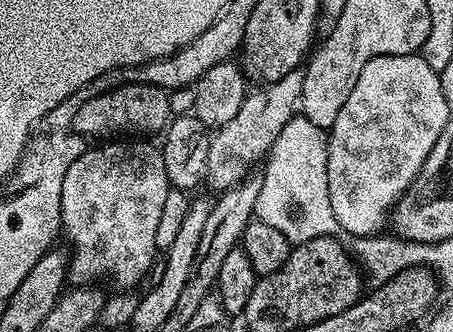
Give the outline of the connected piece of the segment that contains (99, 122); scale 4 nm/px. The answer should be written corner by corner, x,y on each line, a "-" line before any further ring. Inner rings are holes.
130,84
84,101
75,112
72,129
86,139
88,137
100,137
96,139
144,137
148,135
146,133
163,132
171,117
166,89
150,84

